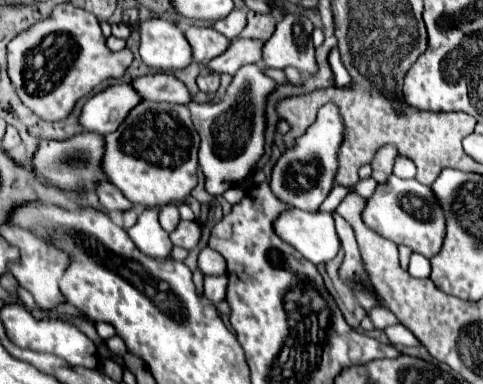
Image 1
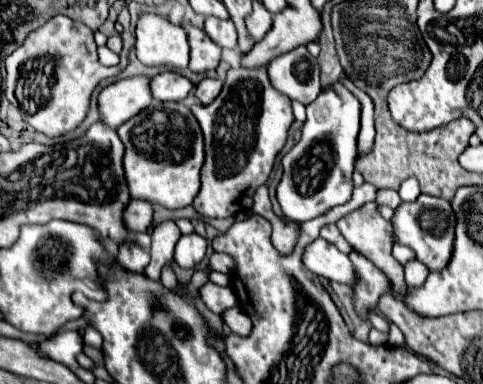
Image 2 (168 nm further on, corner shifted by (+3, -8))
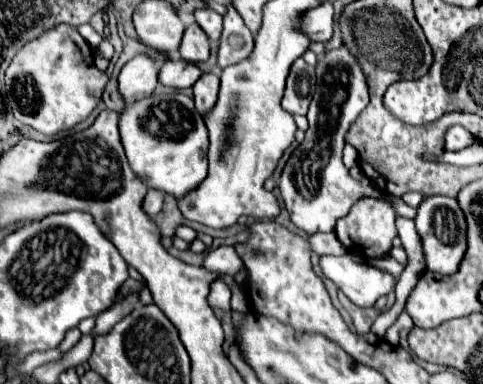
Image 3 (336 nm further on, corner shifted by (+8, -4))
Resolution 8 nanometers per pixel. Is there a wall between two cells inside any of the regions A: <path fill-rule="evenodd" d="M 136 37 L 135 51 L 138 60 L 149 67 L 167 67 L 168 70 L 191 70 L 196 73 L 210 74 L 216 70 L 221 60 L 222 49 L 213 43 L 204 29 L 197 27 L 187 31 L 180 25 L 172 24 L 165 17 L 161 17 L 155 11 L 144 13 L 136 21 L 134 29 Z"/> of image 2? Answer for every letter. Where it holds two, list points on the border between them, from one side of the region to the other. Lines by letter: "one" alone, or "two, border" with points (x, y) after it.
A: two, border (186, 31), (189, 47), (188, 68)

